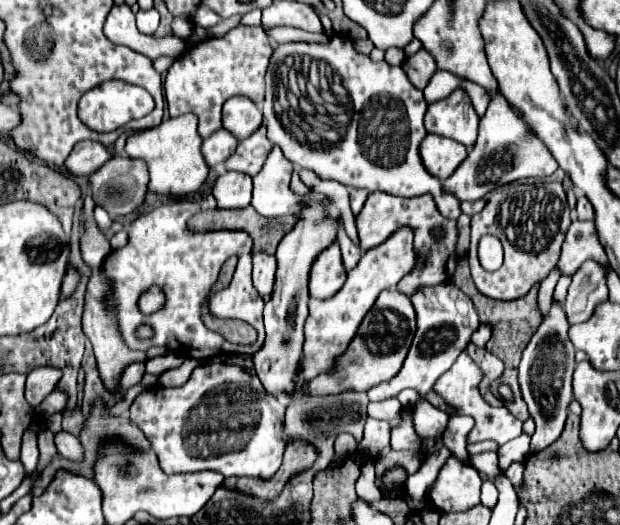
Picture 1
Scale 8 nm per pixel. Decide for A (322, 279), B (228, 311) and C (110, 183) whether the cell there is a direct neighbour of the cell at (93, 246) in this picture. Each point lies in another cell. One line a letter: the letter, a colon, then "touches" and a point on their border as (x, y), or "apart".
A: apart
B: touches (105, 257)
C: touches (92, 197)

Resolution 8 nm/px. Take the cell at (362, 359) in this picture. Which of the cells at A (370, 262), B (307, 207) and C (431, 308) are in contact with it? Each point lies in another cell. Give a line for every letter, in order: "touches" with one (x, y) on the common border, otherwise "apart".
A: touches (349, 343)
B: touches (294, 381)
C: touches (408, 350)

